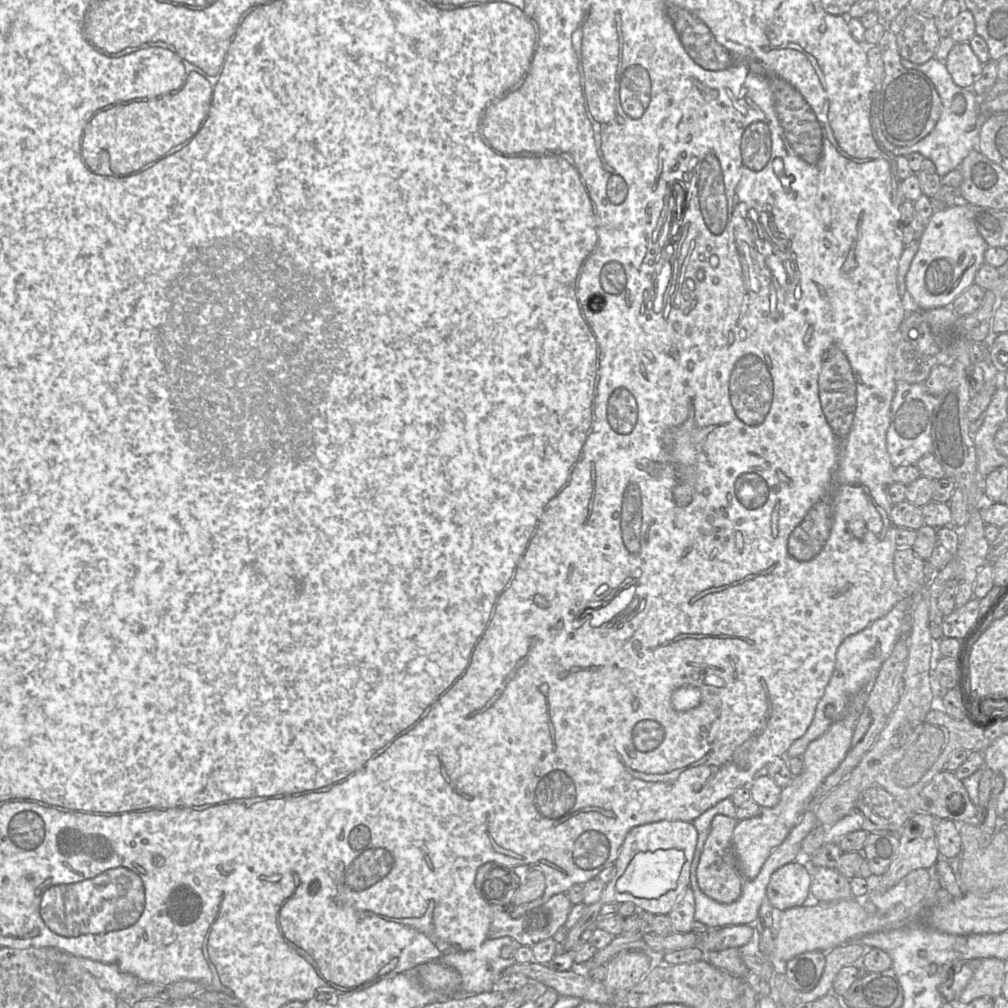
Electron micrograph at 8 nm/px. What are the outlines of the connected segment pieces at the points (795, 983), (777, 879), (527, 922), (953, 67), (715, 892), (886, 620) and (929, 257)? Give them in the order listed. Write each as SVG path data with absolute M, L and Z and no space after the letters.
M805 952L787 961L782 968L790 985L800 992L811 991L825 968L825 953Z
M805 859L776 870L767 885L767 901L779 912L804 905L810 900L811 868Z
M502 882L496 885L495 900L487 900L492 909L492 921L488 931L488 938L500 938L504 936L514 938L520 945L532 947L538 942L552 938L557 930L565 925L568 914L572 908L572 903L565 893L554 894L548 901L537 906L520 918L512 918L507 912L512 903L512 890L508 889L508 883Z
M969 42L955 43L945 64L955 84L962 88L971 88L983 68L983 63L976 56Z
M716 815L711 822L710 833L705 841L696 870L700 890L712 900L721 904L736 901L742 893L742 875L734 855L732 836L738 820L725 815Z
M899 600L883 617L876 619L859 632L846 637L836 652L836 662L828 684L816 706L814 718L805 734L795 740L786 757L802 757L808 745L823 735L829 727L843 718L848 702L865 686L872 689L882 664L891 655L896 642L903 635L904 618L909 609L908 600Z
M970 205L936 209L919 240L919 248L906 275L907 291L920 310L950 305L964 290L974 284L978 269L985 263L988 245L978 232Z

